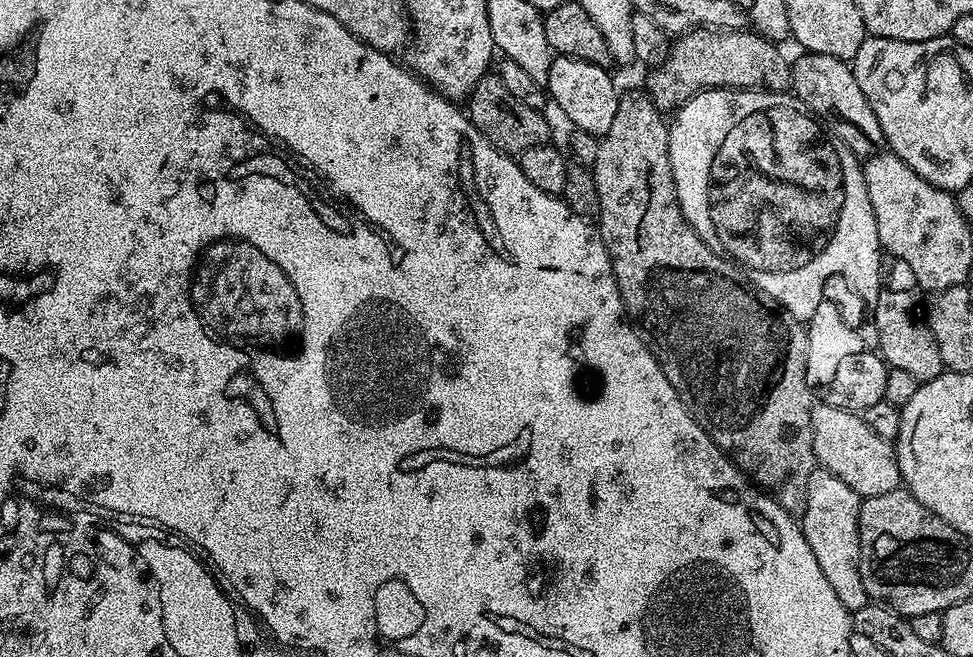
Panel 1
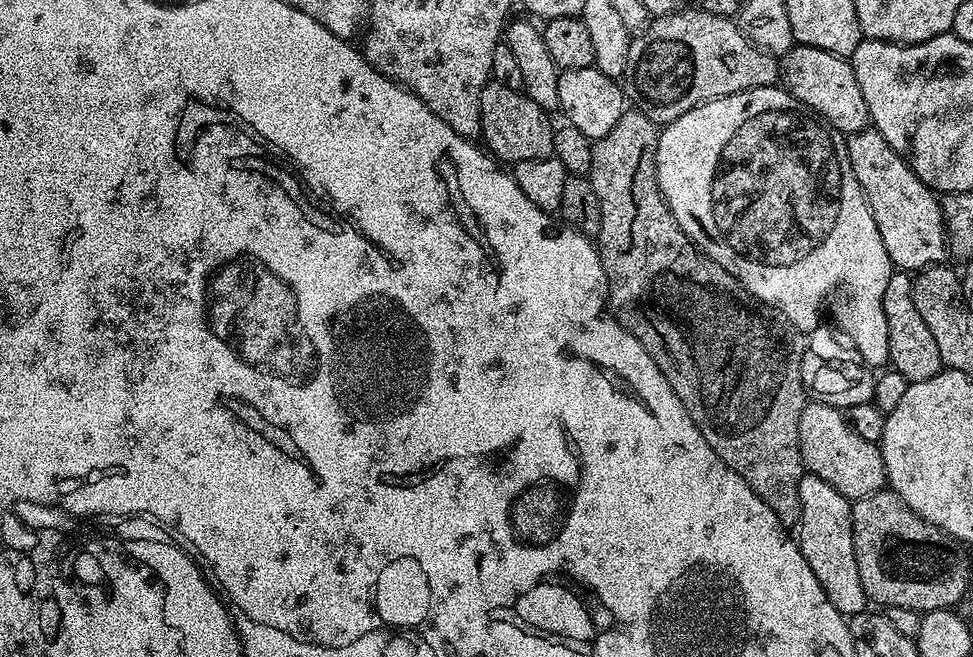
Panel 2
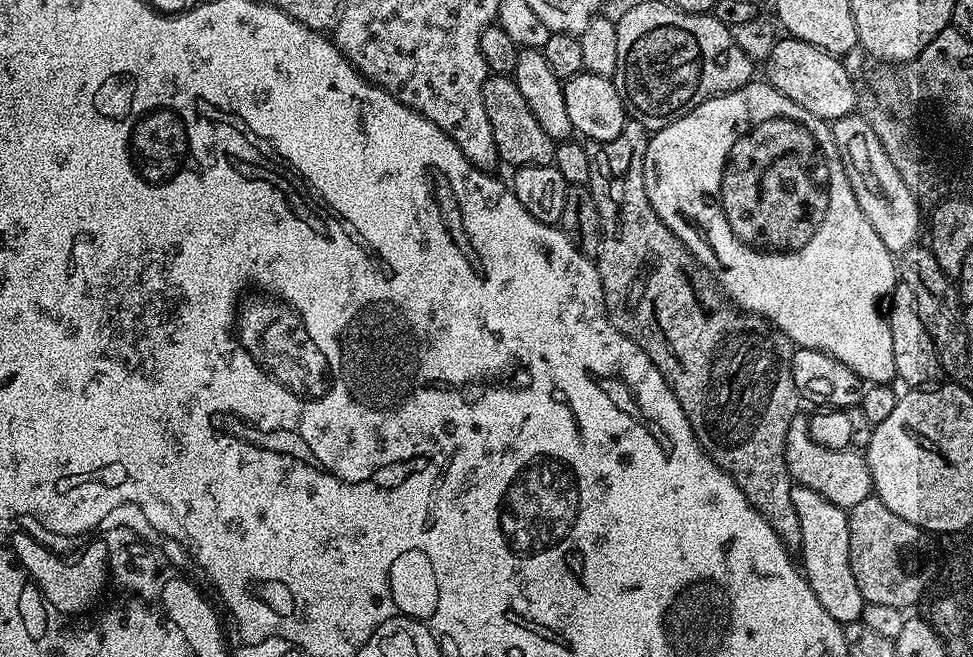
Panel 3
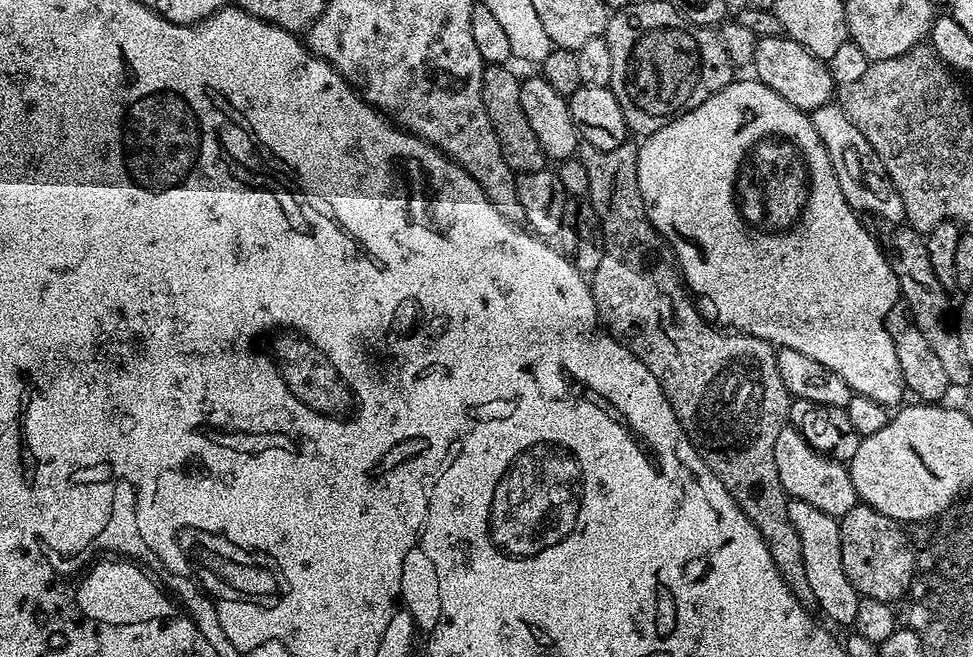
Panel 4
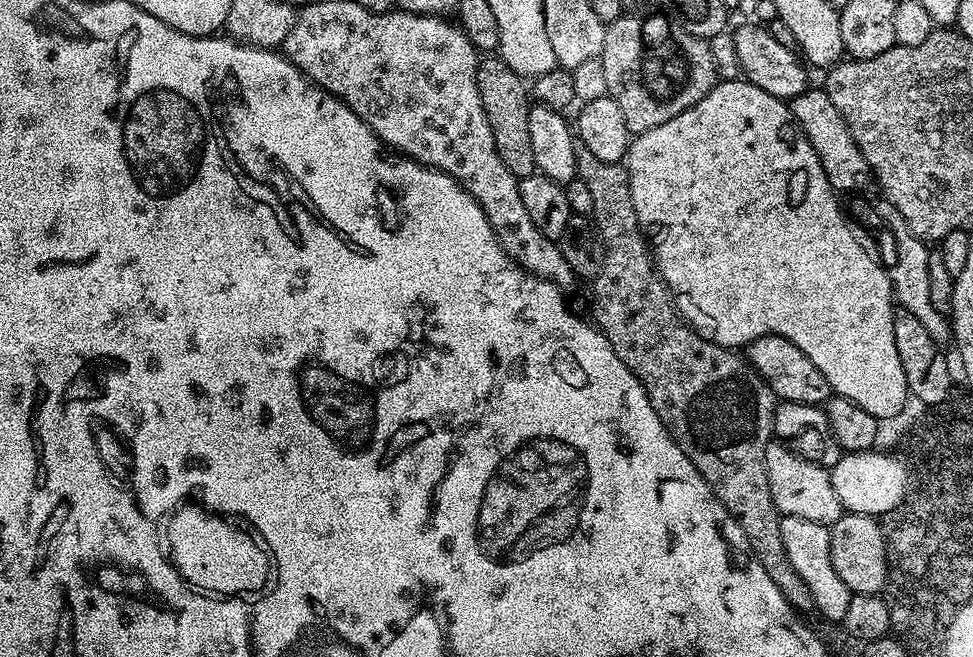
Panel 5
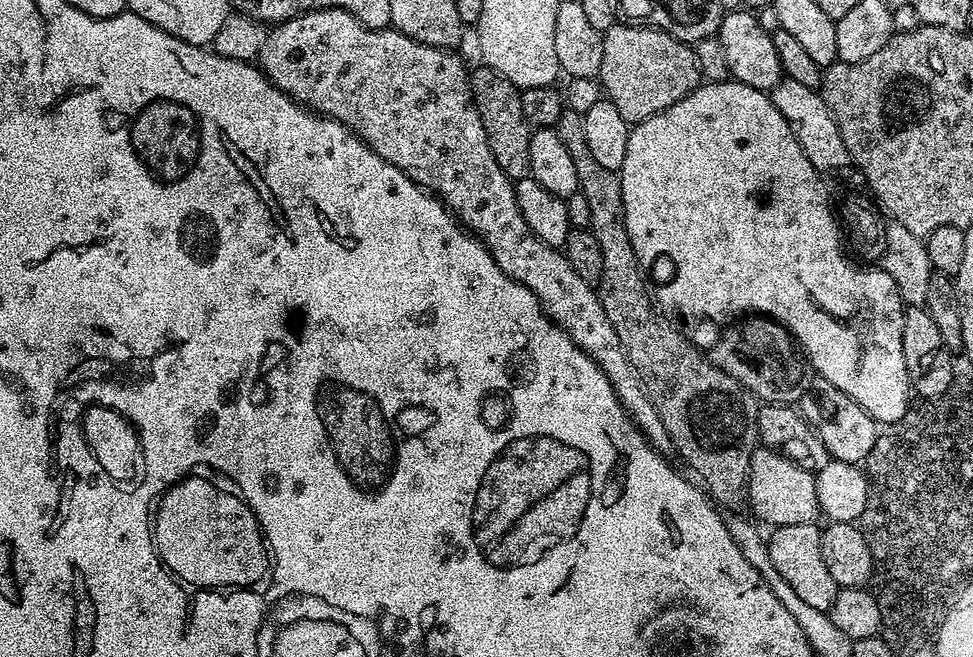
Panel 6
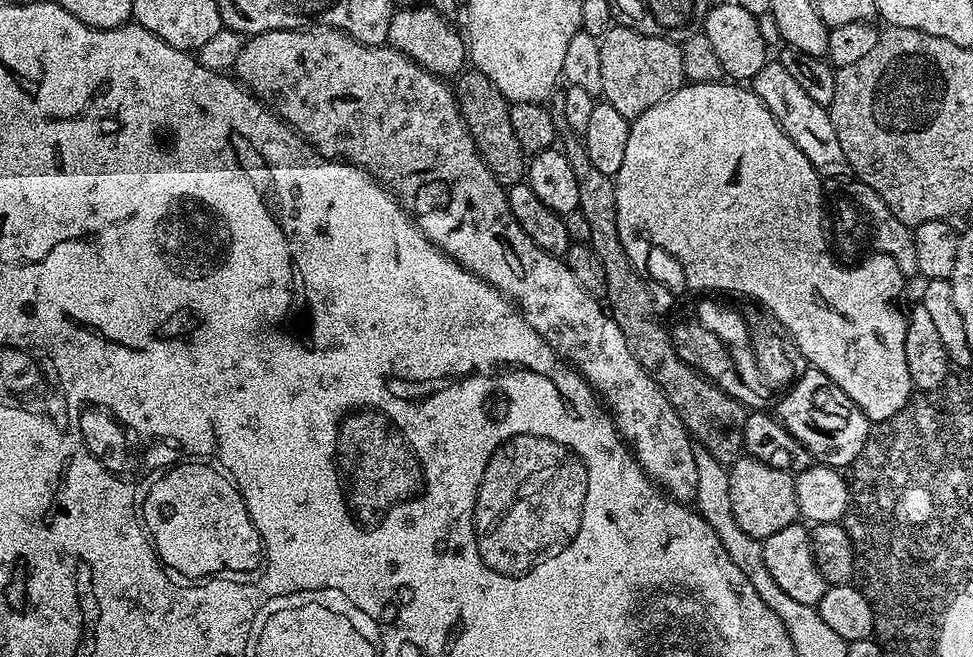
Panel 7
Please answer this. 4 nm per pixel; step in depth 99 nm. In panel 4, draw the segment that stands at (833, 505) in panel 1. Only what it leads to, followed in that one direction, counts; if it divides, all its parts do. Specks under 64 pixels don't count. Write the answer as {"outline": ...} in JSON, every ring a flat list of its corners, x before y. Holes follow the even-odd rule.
{"outline":[[789,499,790,522,794,522,794,530,798,530,798,539,802,542,802,559,806,562,806,578,810,581,810,590,814,590,817,609,825,612,836,624,855,625,858,618,858,602,862,599,859,592,850,586,850,578,846,578,846,570,842,570,842,534,837,517,822,514,818,506,810,506,810,502]]}

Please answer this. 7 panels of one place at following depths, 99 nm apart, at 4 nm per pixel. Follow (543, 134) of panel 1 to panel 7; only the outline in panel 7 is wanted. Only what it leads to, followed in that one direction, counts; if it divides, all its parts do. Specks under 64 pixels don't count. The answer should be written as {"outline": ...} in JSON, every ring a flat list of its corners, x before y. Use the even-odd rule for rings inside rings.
{"outline":[[474,67,455,77,454,91,476,148,496,181,505,186,521,183,526,176,526,153,518,146,514,126,510,126,510,101,500,93,498,86,494,86,494,82,490,82,490,78,486,78,486,74]]}

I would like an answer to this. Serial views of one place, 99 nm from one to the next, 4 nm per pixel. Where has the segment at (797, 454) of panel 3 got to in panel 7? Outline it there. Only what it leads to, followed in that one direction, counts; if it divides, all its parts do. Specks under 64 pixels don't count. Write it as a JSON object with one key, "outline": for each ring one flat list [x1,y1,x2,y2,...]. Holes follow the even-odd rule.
{"outline":[[744,454,732,461,728,468,728,481,734,522,738,522,746,534,763,542,770,534,778,534,782,526,797,523,800,511,794,494,796,481,793,473,774,470,774,466,766,466,766,462,758,462,753,456]]}

